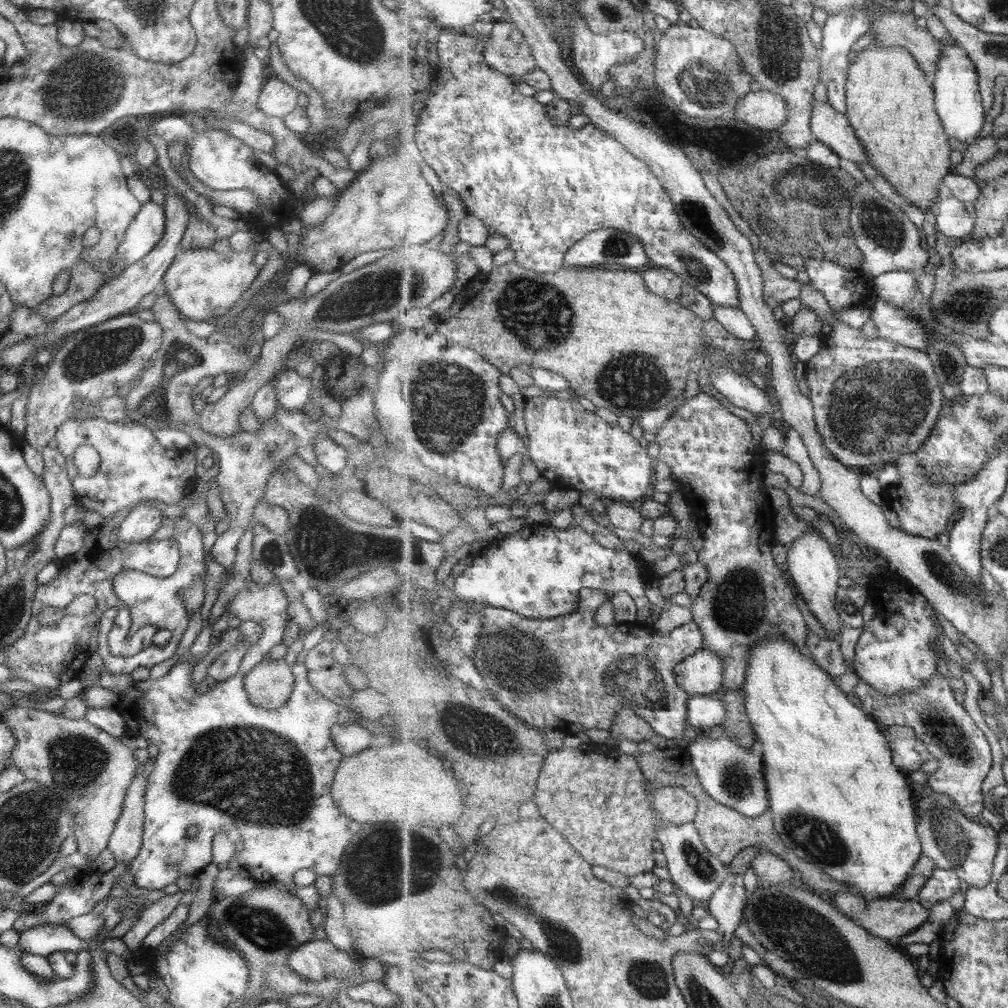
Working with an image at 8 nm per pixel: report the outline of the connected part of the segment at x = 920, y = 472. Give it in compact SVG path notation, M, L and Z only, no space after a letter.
M915 453L898 456L895 465L899 469L900 478L897 484L884 488L884 504L891 510L897 512L904 532L909 532L913 536L921 536L935 540L939 538L939 534L950 532L953 529L953 520L955 512L957 512L957 502L955 502L956 484L949 482L941 482L941 484L933 484L926 475L928 470L924 467L920 456Z

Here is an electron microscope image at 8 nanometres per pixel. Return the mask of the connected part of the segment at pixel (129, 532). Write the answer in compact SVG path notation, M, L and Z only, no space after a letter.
M135 505L133 509L117 524L117 541L125 543L142 543L153 536L163 520L153 505Z

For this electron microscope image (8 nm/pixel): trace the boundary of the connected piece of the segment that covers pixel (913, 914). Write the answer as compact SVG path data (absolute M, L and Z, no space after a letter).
M839 892L832 899L835 906L851 917L857 924L862 925L871 934L885 939L890 943L899 941L904 936L921 928L931 916L931 911L922 902L906 898L884 898L868 901L863 895L851 892Z

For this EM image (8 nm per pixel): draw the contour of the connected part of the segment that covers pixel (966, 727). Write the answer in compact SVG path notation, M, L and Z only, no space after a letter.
M938 672L918 691L904 692L887 696L867 684L859 677L855 688L858 703L866 709L875 720L889 726L908 726L916 732L930 750L932 756L939 761L939 767L929 774L930 788L941 794L946 794L965 816L978 820L983 807L983 782L993 766L993 752L987 736L969 716L969 712L955 700L953 688L949 679Z

